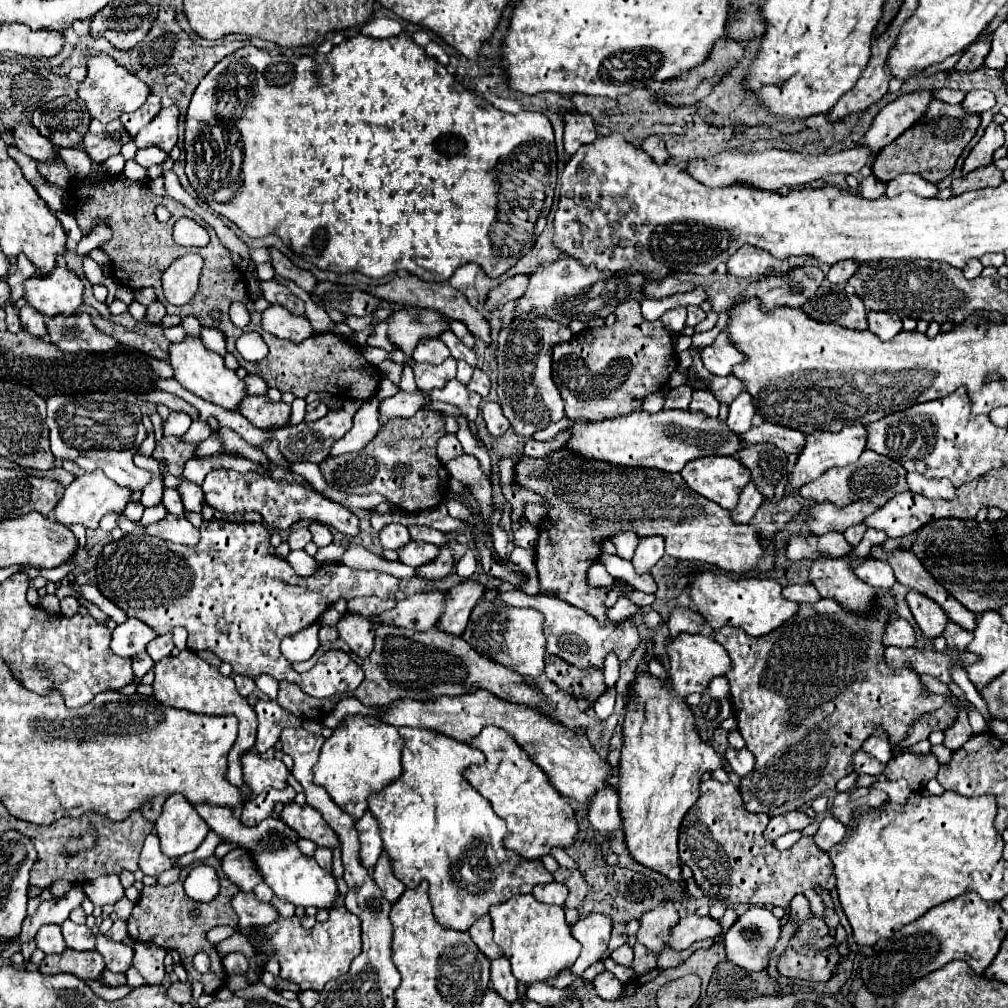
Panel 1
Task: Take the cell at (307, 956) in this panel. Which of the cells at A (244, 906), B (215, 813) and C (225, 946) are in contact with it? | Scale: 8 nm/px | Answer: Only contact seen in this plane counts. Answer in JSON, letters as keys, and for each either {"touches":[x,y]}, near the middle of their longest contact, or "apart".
{"A":{"touches":[266,925]},"B":{"touches":[333,902]},"C":{"touches":[251,944]}}

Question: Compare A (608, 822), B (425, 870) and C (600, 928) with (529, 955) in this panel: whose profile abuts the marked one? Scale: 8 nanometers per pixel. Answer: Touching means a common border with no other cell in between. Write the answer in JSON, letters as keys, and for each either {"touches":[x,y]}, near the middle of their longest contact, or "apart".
{"A":"apart","B":{"touches":[508,899]},"C":{"touches":[580,947]}}

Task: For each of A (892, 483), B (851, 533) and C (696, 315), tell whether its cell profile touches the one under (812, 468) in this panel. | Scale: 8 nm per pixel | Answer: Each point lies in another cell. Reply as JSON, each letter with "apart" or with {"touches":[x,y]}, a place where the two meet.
{"A":{"touches":[829,468]},"B":"apart","C":"apart"}

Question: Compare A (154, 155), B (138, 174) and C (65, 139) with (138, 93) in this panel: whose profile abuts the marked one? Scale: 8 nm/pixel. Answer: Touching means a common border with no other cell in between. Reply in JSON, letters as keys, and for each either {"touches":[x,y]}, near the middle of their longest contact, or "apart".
{"A":"apart","B":"apart","C":{"touches":[85,106]}}

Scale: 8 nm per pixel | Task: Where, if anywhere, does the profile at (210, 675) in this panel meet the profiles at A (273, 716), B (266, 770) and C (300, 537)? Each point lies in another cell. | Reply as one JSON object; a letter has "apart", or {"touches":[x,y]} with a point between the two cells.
{"A":{"touches":[256,725]},"B":{"touches":[241,766]},"C":"apart"}

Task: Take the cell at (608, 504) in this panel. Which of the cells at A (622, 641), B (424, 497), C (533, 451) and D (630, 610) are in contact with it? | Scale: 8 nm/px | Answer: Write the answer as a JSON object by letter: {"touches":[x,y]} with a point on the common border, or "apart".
{"A":{"touches":[586,612]},"B":"apart","C":{"touches":[540,457]},"D":{"touches":[610,618]}}

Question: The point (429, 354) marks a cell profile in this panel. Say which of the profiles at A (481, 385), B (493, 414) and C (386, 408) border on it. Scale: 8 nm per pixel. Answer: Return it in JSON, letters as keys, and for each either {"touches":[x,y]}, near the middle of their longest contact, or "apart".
{"A":"apart","B":"apart","C":"apart"}

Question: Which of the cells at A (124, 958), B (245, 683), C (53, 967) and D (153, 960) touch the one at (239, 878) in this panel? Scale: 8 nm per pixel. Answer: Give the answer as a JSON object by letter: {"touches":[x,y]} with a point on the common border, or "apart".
{"A":"apart","B":"apart","C":"apart","D":"apart"}

